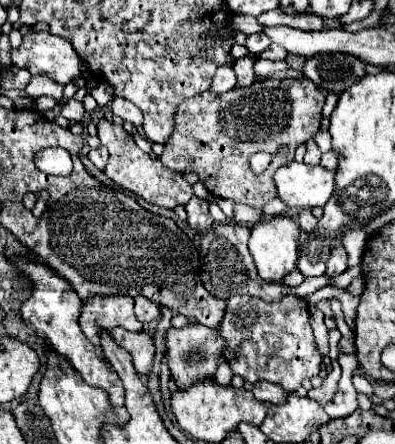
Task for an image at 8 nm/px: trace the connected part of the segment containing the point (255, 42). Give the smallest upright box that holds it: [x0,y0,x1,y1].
[246,33,272,55]

